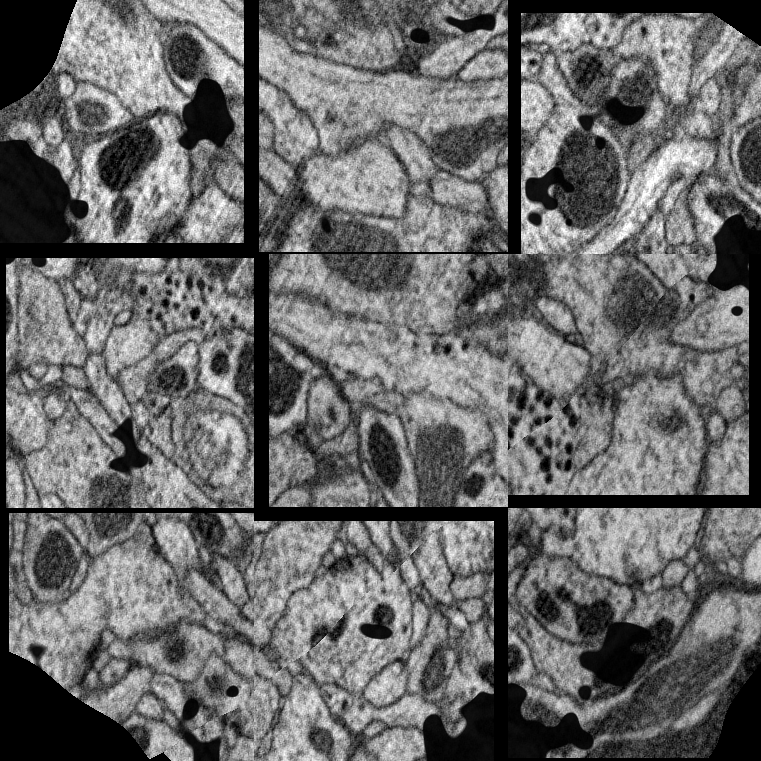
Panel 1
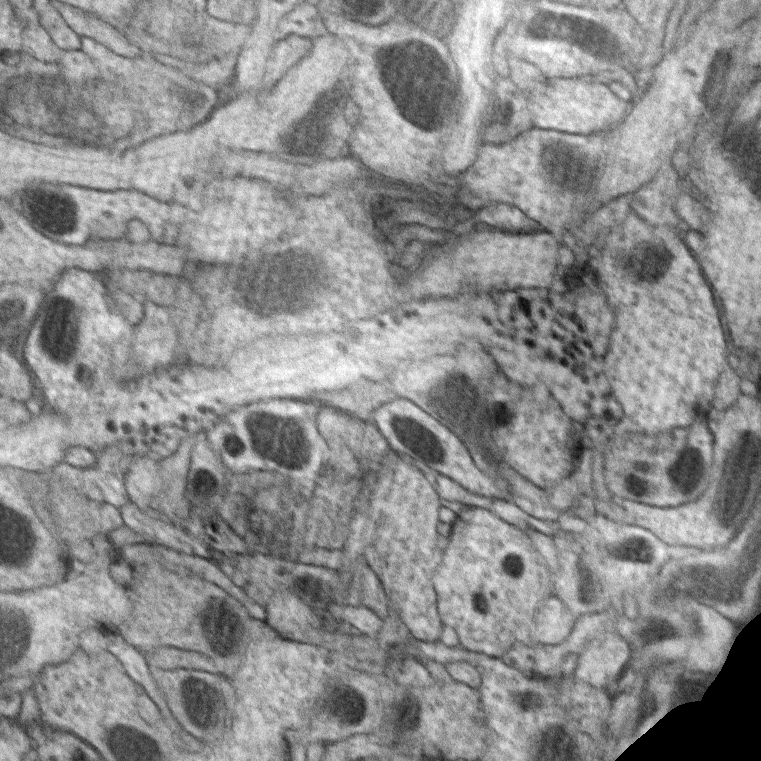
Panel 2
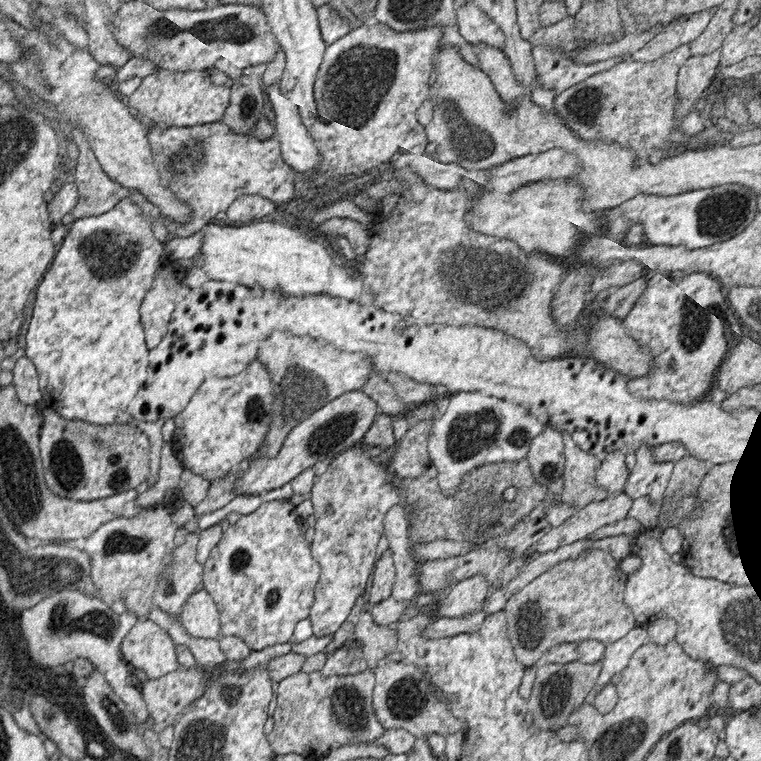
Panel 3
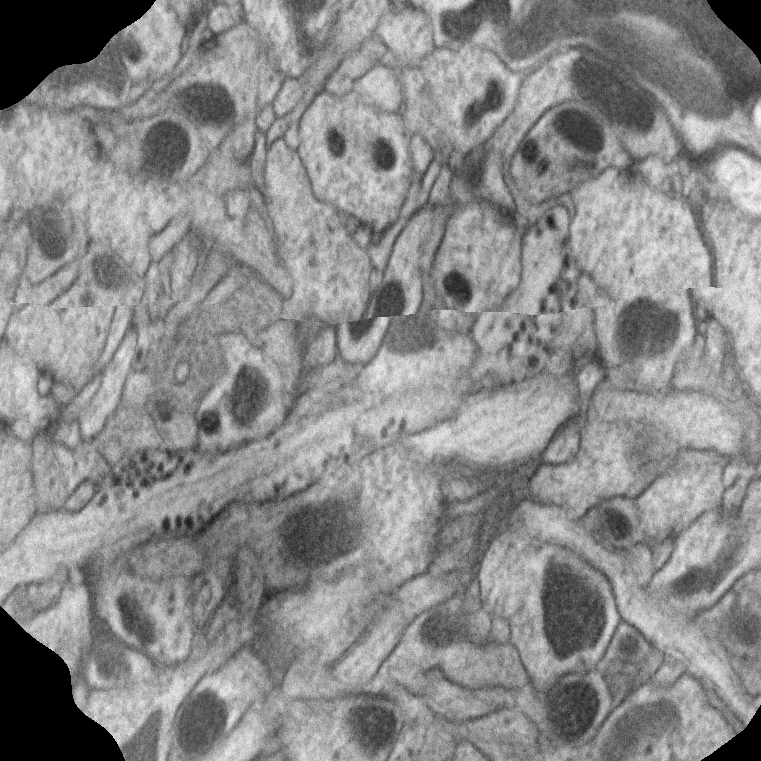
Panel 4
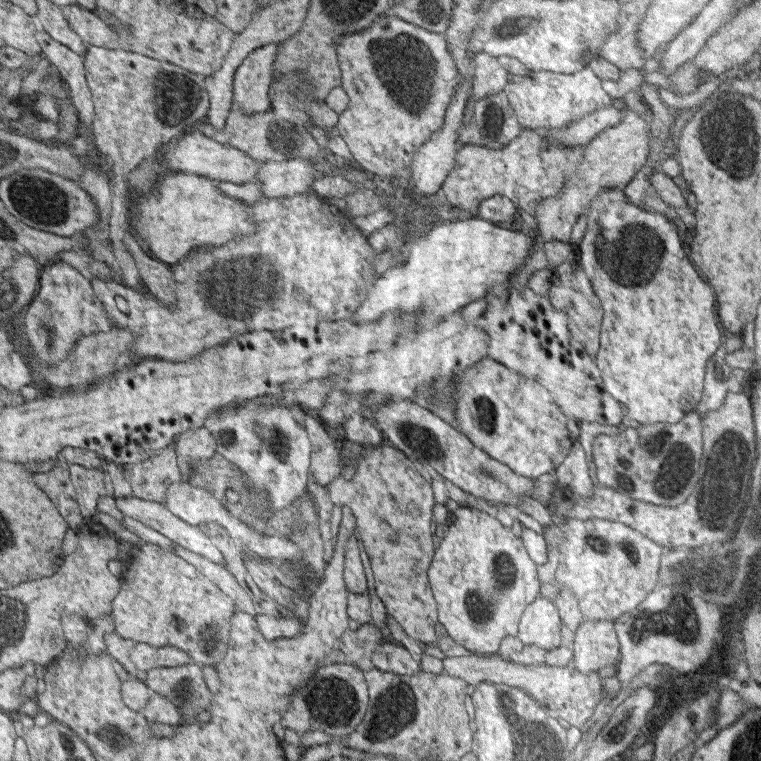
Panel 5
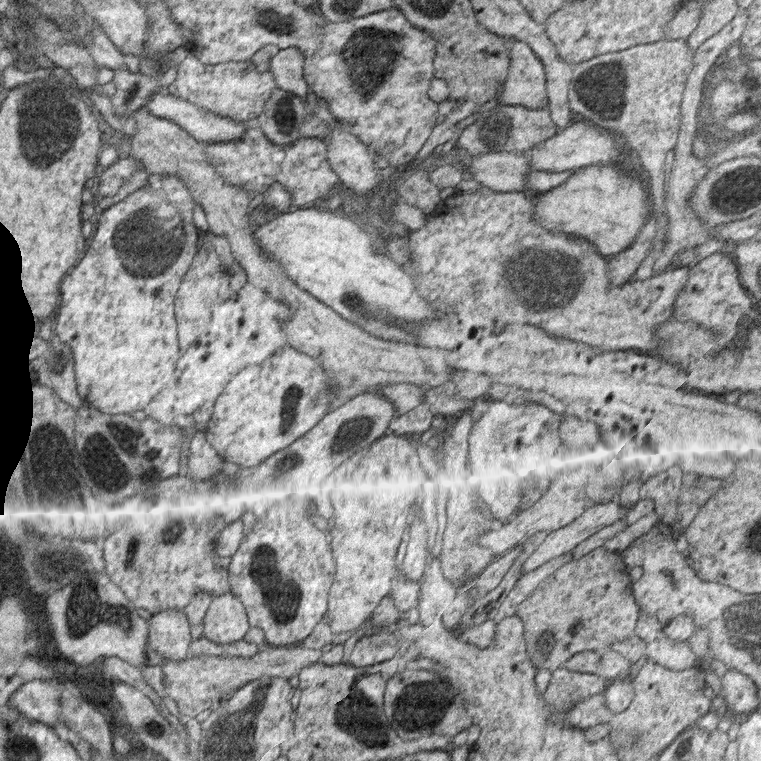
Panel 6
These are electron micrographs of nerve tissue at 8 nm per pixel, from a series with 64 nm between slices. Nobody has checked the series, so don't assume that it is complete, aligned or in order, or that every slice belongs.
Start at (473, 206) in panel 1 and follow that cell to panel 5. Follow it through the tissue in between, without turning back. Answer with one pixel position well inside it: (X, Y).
(287, 178)

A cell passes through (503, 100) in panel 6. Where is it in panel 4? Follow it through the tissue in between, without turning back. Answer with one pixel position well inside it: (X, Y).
(446, 697)

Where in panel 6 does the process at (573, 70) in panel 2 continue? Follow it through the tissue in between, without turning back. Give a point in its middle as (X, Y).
(376, 70)

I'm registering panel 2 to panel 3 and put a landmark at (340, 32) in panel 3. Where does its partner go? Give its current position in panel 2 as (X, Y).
(430, 26)

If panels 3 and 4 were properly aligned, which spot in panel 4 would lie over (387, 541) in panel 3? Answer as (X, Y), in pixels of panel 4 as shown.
(279, 257)

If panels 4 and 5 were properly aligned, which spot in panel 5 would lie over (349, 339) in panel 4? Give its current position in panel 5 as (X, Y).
(390, 425)

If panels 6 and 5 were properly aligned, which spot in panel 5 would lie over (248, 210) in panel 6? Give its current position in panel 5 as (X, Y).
(525, 217)

